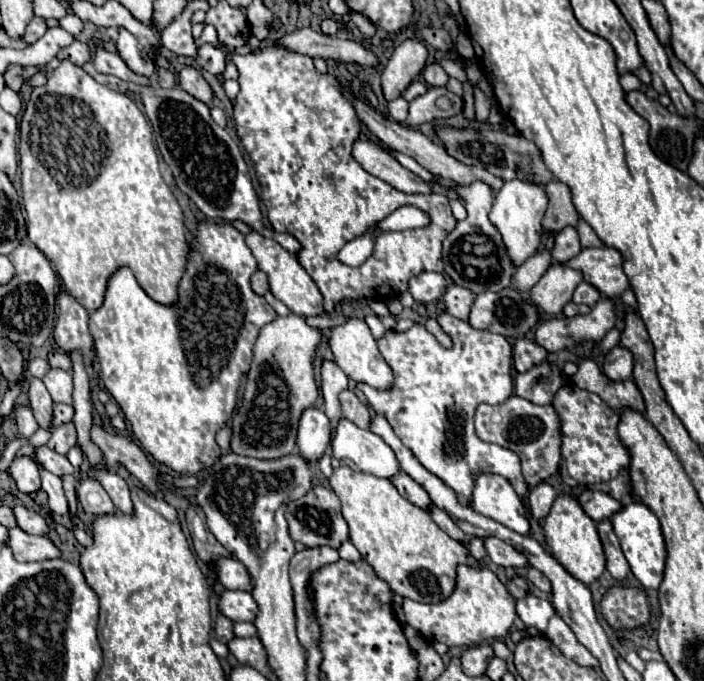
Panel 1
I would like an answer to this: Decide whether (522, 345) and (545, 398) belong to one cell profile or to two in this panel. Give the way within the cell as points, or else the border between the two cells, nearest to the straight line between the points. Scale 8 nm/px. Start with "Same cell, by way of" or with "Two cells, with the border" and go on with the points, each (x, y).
Two cells, with the border (518, 373), (529, 371), (529, 368), (533, 368), (533, 366), (538, 366), (539, 364), (542, 364), (544, 361), (547, 360)

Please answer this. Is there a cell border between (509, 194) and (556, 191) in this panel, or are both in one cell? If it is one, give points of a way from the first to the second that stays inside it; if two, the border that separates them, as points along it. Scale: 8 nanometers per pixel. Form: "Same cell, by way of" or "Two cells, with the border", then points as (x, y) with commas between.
Two cells, with the border (544, 187), (548, 198), (548, 206), (545, 210), (545, 215), (542, 219), (542, 227), (545, 231), (545, 234)

